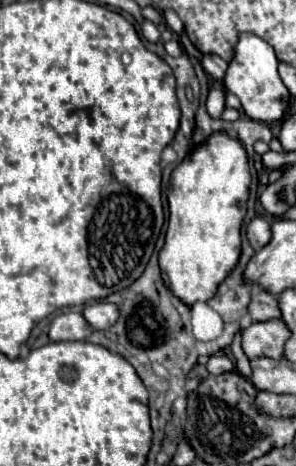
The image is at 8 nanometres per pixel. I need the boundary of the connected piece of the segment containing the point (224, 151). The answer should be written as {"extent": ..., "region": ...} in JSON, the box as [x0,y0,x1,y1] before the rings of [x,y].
{"extent":[159,133,251,305],"region":[[[211,133],[211,137],[207,137],[201,145],[197,145],[171,173],[171,189],[167,195],[167,203],[169,203],[169,227],[167,227],[167,235],[165,235],[165,245],[159,251],[159,265],[161,265],[161,273],[165,279],[165,285],[185,303],[185,305],[193,305],[195,301],[209,301],[215,293],[219,283],[233,271],[233,267],[239,261],[241,255],[241,225],[243,225],[243,217],[247,213],[247,199],[249,199],[249,183],[251,183],[251,173],[249,173],[249,165],[247,165],[247,151],[243,149],[243,145],[239,145],[239,141],[235,141],[235,137],[227,137],[227,133]]]}

